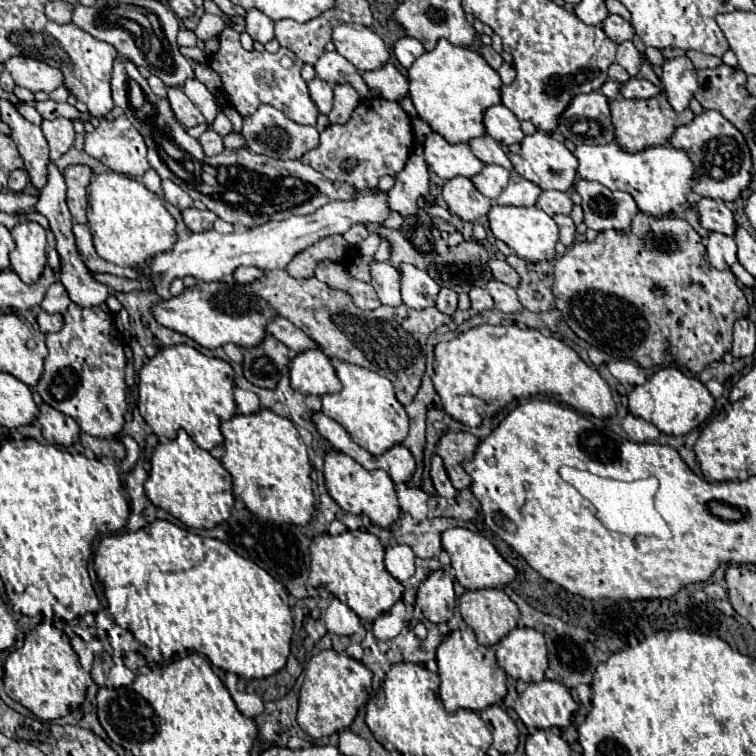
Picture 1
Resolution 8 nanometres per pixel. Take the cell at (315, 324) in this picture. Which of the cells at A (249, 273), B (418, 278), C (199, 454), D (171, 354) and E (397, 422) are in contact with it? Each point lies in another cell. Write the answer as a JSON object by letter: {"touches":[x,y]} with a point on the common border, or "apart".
{"A":{"touches":[257,278]},"B":{"touches":[418,309]},"C":"apart","D":"apart","E":{"touches":[378,374]}}

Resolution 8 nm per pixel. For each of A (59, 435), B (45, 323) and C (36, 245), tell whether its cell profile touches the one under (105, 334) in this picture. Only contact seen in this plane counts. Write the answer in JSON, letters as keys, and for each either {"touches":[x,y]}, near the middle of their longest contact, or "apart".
{"A":{"touches":[60,411]},"B":{"touches":[60,329]},"C":"apart"}

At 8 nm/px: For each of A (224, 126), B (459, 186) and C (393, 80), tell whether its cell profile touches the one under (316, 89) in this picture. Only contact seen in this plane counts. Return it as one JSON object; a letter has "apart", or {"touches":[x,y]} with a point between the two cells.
{"A":"apart","B":"apart","C":"apart"}

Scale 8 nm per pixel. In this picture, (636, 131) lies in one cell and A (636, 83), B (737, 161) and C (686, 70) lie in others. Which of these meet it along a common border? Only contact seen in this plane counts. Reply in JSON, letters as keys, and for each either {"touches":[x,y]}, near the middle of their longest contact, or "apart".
{"A":{"touches":[641,99]},"B":{"touches":[679,126]},"C":{"touches":[671,106]}}

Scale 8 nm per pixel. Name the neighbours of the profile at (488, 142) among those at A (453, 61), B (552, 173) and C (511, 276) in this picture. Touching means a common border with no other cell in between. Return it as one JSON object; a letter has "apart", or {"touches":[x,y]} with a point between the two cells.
{"A":{"touches":[475,138]},"B":{"touches":[508,157]},"C":"apart"}

